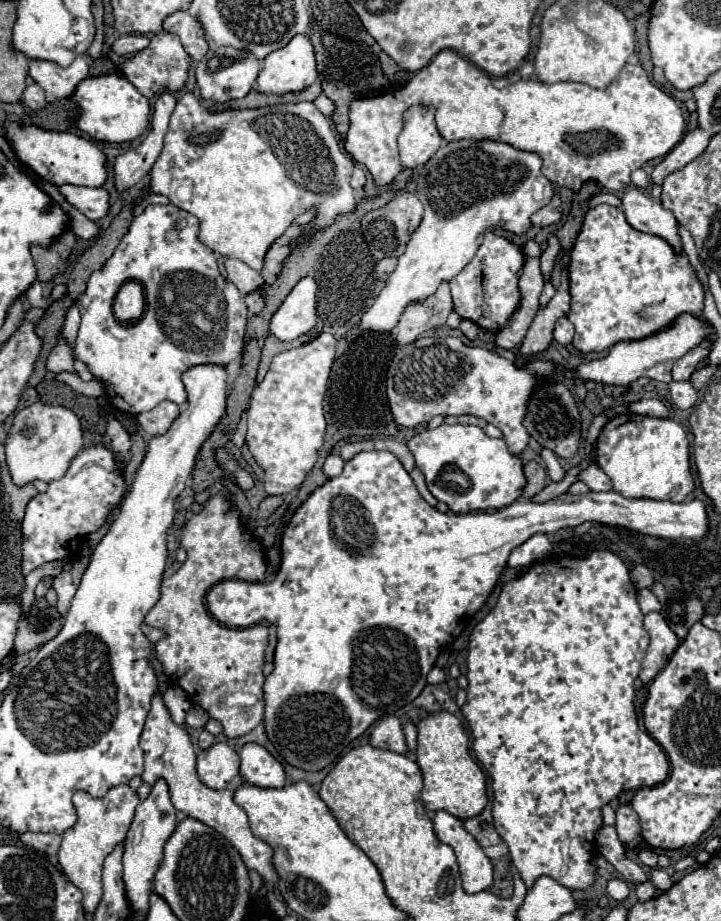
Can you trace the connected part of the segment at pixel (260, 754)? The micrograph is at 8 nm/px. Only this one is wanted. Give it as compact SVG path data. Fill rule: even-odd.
M245 744L241 756L241 778L261 788L283 788L287 784L285 768L261 744Z

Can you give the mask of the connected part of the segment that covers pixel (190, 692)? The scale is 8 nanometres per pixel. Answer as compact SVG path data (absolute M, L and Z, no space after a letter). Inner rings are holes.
M215 494L205 504L203 512L193 516L181 532L181 546L187 550L187 560L181 564L181 568L171 576L163 580L161 586L161 598L151 608L151 612L145 616L145 624L159 628L165 632L165 638L161 638L155 644L155 658L161 662L163 672L187 692L187 696L201 706L211 718L219 720L223 724L223 734L227 738L239 738L247 732L251 732L257 724L263 722L263 664L265 664L265 648L269 644L267 628L257 624L251 628L235 630L219 624L207 610L205 610L205 594L211 586L215 586L221 580L227 578L239 578L247 582L263 582L267 572L267 558L263 552L261 542L243 528L239 518L239 508L229 500L227 494Z

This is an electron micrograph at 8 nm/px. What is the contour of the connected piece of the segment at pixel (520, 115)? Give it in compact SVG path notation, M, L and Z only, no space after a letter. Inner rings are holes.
M453 50L439 52L429 66L419 70L407 86L403 86L397 92L377 96L377 98L363 98L351 102L349 118L351 126L345 140L345 150L353 156L355 162L367 166L377 186L387 186L395 180L395 176L403 170L399 158L398 136L401 132L403 112L405 108L413 104L423 106L437 106L435 122L445 136L447 142L455 140L499 140L507 142L519 150L537 152L543 158L543 174L565 188L571 188L577 192L583 182L595 180L609 192L621 192L629 186L629 176L633 170L641 168L645 162L665 156L671 148L675 148L679 142L675 142L675 126L685 126L683 114L679 104L665 94L643 70L641 64L625 64L619 78L613 80L607 88L591 88L581 82L557 82L557 84L543 84L539 80L523 78L506 85L506 78L492 78L473 66L471 62L463 60Z

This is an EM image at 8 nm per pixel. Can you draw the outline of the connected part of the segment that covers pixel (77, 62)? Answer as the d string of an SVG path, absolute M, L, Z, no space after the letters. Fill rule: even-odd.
M77 56L71 66L61 68L55 62L47 60L31 60L29 66L29 76L45 90L47 100L59 100L59 98L69 98L75 90L75 86L87 78L89 74L89 64L85 56Z

